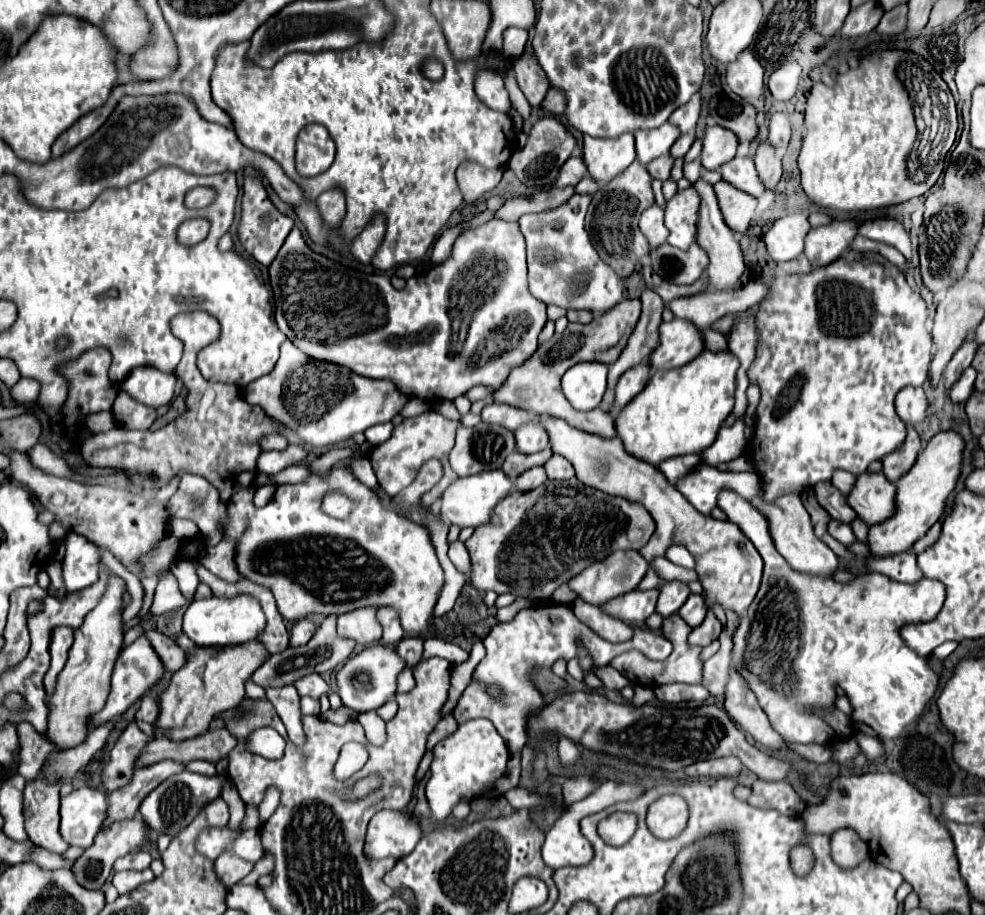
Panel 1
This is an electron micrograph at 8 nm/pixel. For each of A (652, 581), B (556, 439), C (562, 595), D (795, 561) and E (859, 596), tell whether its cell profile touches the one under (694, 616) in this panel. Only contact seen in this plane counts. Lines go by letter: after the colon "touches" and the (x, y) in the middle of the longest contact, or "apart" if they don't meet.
A: apart
B: touches (705, 599)
C: apart
D: apart
E: apart

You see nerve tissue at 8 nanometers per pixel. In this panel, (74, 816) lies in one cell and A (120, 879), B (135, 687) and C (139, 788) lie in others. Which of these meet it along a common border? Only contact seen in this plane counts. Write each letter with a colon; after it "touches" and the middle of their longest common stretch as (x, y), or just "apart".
A: apart
B: apart
C: touches (106, 811)

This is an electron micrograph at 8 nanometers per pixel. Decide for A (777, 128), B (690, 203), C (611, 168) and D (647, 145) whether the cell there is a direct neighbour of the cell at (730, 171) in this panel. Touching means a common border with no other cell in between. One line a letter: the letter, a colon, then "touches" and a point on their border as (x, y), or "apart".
A: apart
B: apart
C: apart
D: apart

